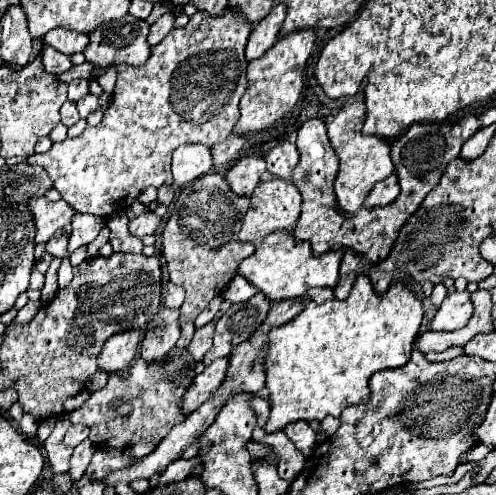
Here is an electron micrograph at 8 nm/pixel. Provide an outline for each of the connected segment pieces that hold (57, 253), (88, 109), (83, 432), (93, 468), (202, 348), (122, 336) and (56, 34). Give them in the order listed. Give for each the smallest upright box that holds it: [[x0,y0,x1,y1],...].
[[46,231,68,257],[78,93,100,117],[64,425,88,447],[86,449,132,479],[188,323,214,361],[98,331,140,375],[44,29,88,55]]

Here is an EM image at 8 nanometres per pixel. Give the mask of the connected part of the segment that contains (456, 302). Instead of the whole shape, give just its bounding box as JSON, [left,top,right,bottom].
[428,291,474,331]

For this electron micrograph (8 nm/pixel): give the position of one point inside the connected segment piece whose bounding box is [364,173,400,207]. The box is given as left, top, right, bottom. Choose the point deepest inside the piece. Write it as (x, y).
(386, 191)

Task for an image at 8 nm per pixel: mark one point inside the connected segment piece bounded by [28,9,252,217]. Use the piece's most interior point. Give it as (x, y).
(188, 92)

